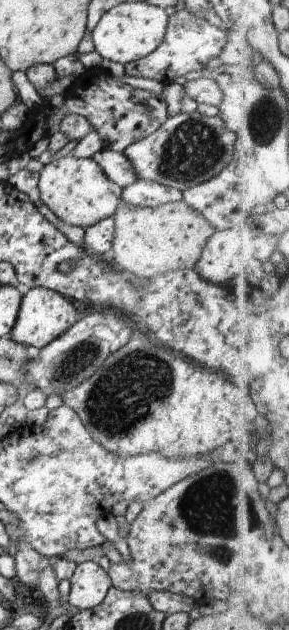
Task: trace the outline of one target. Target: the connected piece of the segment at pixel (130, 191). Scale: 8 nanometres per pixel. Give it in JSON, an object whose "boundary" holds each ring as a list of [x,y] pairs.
{"boundary":[[[138,180],[122,189],[120,204],[158,207],[182,200],[182,191],[153,181]]]}

